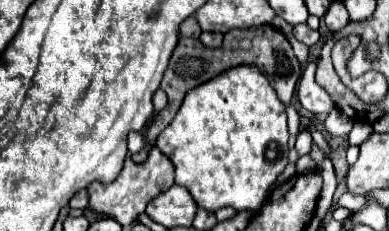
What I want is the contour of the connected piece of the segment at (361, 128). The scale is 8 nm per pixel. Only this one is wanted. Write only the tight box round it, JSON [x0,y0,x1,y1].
[349,122,373,146]

